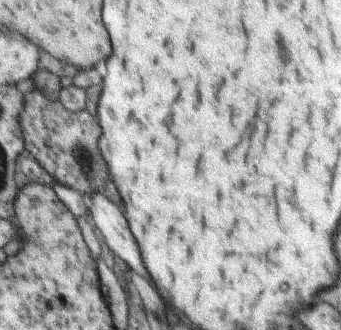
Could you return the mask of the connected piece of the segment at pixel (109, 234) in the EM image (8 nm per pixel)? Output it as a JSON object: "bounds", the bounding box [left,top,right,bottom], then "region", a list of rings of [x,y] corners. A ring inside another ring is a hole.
{"bounds":[89,190,147,278],"region":[[[103,190],[95,191],[89,204],[91,221],[99,229],[112,254],[123,258],[129,268],[133,268],[139,276],[147,278],[147,272],[139,258],[137,244],[127,228],[123,212],[107,198],[107,193]]]}

